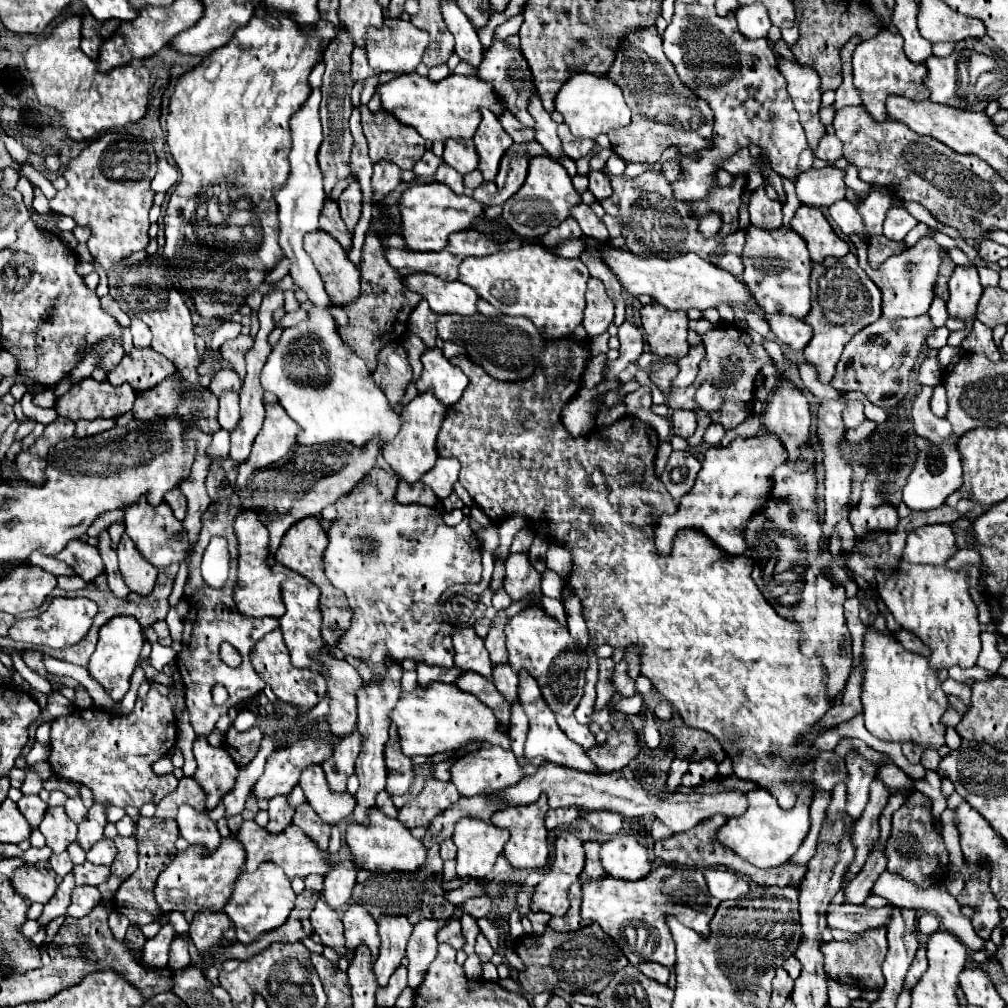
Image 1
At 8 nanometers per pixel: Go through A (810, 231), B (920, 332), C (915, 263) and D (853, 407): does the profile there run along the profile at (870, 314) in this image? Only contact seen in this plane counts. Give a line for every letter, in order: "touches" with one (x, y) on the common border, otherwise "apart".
A: touches (832, 257)
B: touches (848, 343)
C: touches (871, 280)
D: apart

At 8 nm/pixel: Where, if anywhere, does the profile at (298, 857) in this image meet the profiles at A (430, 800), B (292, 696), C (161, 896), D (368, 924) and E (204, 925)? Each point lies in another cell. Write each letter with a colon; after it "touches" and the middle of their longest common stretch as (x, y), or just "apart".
A: apart
B: apart
C: touches (243, 850)
D: apart
E: apart

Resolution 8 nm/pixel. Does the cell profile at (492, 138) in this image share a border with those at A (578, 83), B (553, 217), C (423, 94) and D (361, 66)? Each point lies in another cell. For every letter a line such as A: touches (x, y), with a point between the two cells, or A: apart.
A: apart
B: apart
C: touches (481, 118)
D: apart

